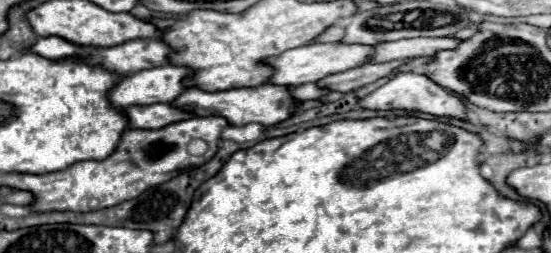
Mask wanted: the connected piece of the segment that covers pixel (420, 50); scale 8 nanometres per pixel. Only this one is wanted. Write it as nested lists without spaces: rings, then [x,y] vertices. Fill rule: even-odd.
[[[419,37],[419,39],[387,41],[387,43],[375,45],[377,55],[371,59],[371,63],[385,63],[385,61],[407,59],[407,57],[433,57],[439,51],[459,47],[459,43],[461,43],[461,39],[453,39],[453,37],[445,37],[445,39]]]

